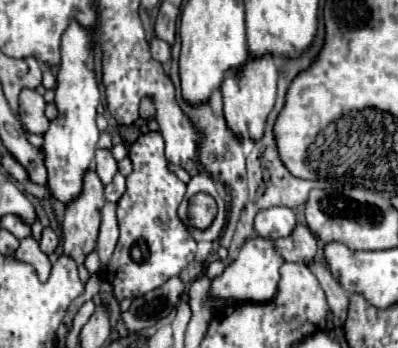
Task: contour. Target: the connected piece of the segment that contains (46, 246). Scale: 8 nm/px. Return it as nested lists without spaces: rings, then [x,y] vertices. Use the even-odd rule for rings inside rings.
[[[44,228],[44,232],[42,232],[42,240],[40,240],[40,250],[42,250],[44,254],[50,256],[50,254],[56,252],[58,244],[60,244],[60,238],[56,236],[56,232],[54,232],[52,228]]]

